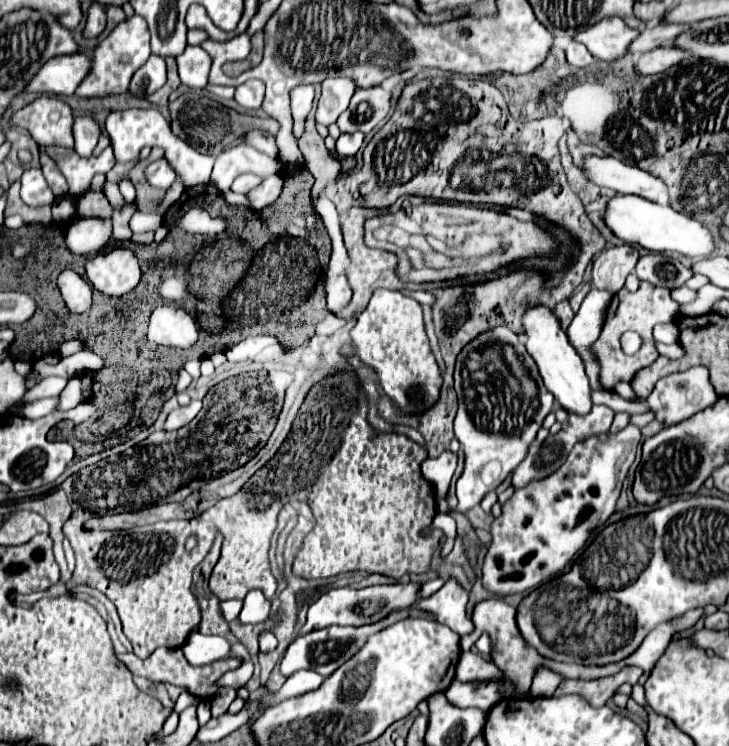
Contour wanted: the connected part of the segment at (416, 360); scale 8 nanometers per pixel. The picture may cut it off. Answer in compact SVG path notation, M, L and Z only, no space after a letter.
M378 289L350 335L356 345L356 355L364 365L374 369L380 387L402 415L420 415L438 403L442 371L430 349L422 305L416 299L400 291Z

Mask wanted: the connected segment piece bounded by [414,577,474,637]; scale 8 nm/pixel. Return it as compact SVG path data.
M450 577L444 587L428 599L420 599L414 603L416 611L426 611L436 617L438 623L448 625L460 637L474 631L474 623L466 613L466 605L470 599L470 591L464 589L454 577Z

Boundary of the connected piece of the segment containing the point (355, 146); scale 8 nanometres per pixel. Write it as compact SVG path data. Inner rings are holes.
M342 133L336 139L336 153L340 157L354 157L364 143L364 133Z

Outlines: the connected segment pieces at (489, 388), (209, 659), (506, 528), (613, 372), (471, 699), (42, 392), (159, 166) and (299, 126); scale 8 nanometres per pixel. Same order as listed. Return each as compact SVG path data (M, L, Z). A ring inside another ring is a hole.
M508 327L486 331L464 347L456 361L454 389L460 405L454 433L464 451L464 471L456 483L458 511L470 511L526 459L544 417L552 411L554 395L542 383L522 339Z
M192 631L182 645L182 651L190 663L208 665L220 659L228 659L232 653L232 643L222 635L202 635Z
M628 425L620 433L586 439L586 443L574 447L554 475L514 491L502 505L502 515L492 523L492 545L484 559L484 587L504 597L530 591L562 573L592 531L614 513L622 483L642 439L642 431L636 425Z
M642 281L640 289L636 293L632 293L628 289L620 289L612 297L612 317L606 317L606 323L602 327L602 333L600 333L598 341L590 347L590 353L594 355L594 359L600 365L600 385L606 391L612 391L620 381L630 383L640 369L652 365L658 359L658 351L656 351L656 345L654 345L652 329L654 329L656 323L676 321L678 313L680 313L678 303L670 297L670 291L666 291L662 287L654 287L652 283ZM626 331L636 331L642 337L642 347L634 355L626 355L622 351L622 347L620 347L620 337Z
M458 679L450 683L446 697L456 707L478 707L482 711L490 711L490 707L494 707L494 703L502 699L494 683L458 683Z
M50 377L50 379L44 379L44 381L38 383L34 389L26 391L22 403L34 401L34 399L42 399L42 397L58 397L58 395L62 393L64 387L66 387L66 379L62 379L62 377Z
M158 159L158 161L150 163L150 165L144 169L144 173L146 173L148 183L150 183L152 187L156 187L156 189L164 189L164 191L166 191L166 189L176 181L176 175L174 175L174 171L170 169L170 165L168 165L166 159Z
M311 84L298 85L290 92L290 107L293 118L293 133L297 139L305 129L307 115L312 109L315 97L314 86Z

